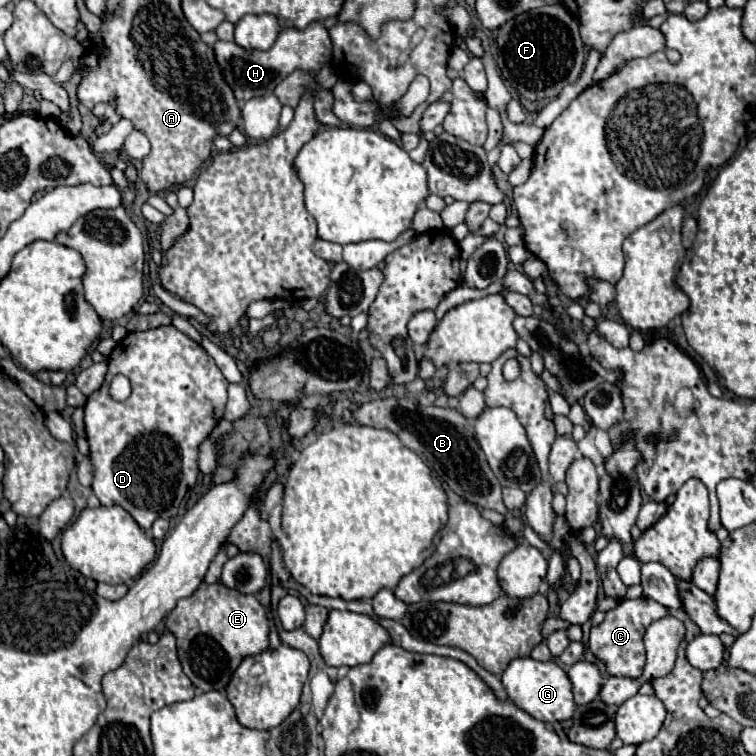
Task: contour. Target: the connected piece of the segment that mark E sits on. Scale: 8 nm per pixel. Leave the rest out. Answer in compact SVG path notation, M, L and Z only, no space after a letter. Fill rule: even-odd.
M204 582L192 596L178 600L166 618L166 628L176 636L184 674L204 692L222 690L242 658L268 648L268 616L264 606L256 596L244 596L220 582Z

